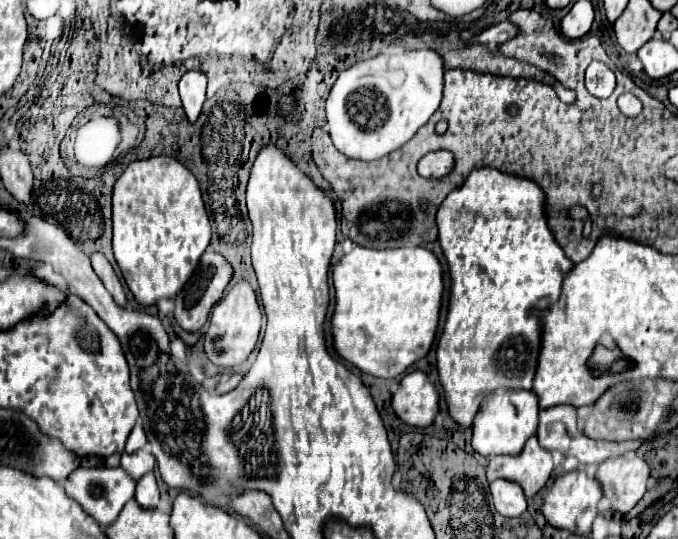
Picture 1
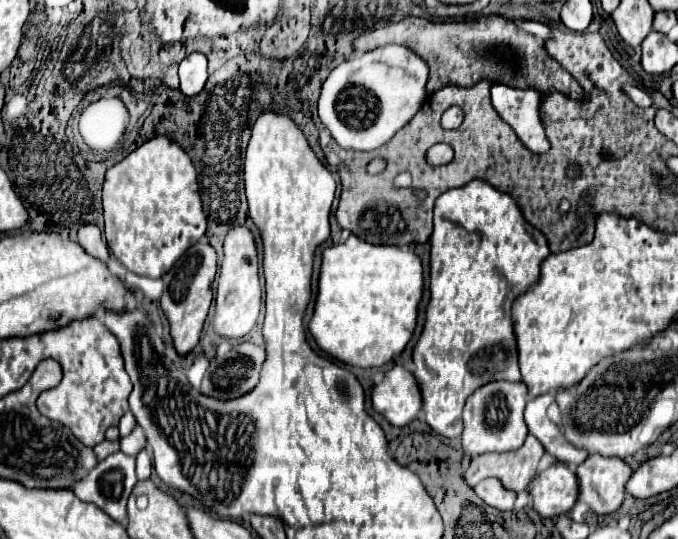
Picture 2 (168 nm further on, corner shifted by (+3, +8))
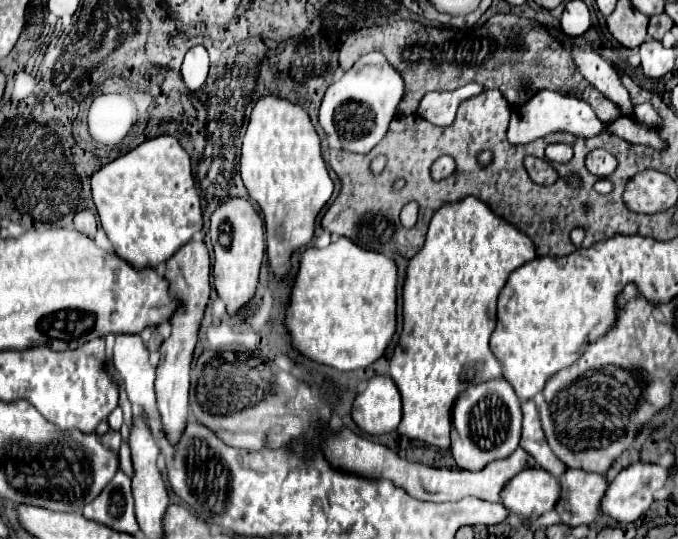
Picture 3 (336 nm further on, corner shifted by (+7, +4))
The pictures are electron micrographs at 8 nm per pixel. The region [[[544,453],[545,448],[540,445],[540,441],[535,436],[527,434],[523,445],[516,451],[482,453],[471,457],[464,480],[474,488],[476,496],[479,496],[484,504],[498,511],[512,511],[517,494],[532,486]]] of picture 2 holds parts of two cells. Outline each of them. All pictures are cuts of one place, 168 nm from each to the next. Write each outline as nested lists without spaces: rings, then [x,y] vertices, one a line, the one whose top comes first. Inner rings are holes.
[[[527,434],[523,445],[516,451],[482,453],[471,457],[464,480],[474,488],[483,479],[495,477],[501,480],[504,488],[521,493],[532,486],[544,453],[545,448],[540,441]]]
[[[487,477],[487,479],[483,479],[483,481],[477,483],[474,490],[476,496],[479,496],[480,500],[491,508],[498,509],[498,511],[502,512],[514,510],[513,505],[518,493],[504,488],[500,479]]]

